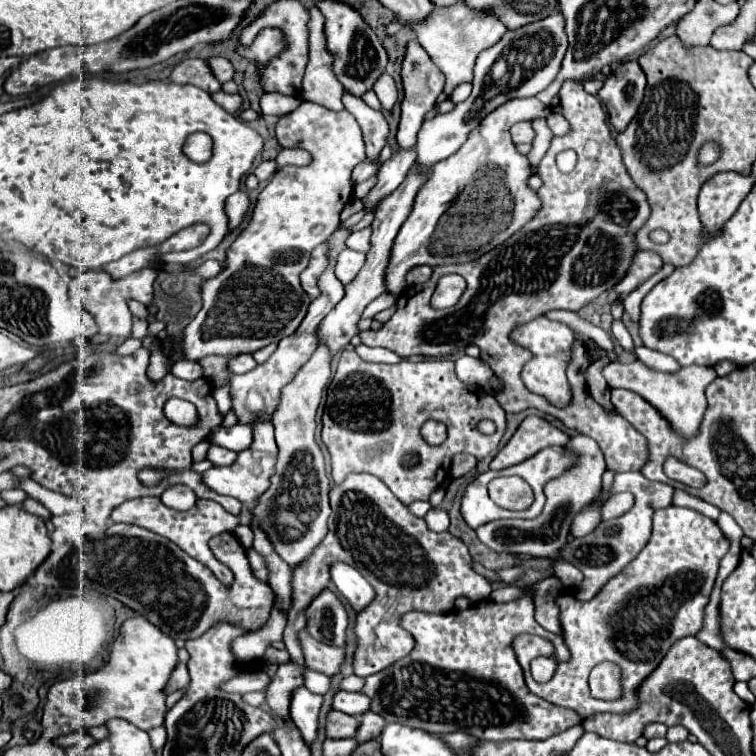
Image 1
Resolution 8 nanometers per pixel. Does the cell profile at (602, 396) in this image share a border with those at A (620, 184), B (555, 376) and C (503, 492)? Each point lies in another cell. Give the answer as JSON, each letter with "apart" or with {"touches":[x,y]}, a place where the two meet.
{"A":{"touches":[592,396]},"B":"apart","C":"apart"}

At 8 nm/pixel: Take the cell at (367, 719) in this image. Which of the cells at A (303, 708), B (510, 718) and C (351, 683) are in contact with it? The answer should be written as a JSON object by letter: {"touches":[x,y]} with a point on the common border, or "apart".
{"A":"apart","B":{"touches":[379,715]},"C":"apart"}

